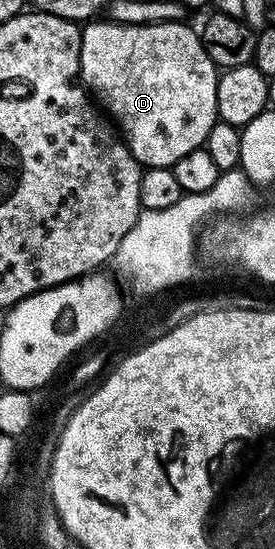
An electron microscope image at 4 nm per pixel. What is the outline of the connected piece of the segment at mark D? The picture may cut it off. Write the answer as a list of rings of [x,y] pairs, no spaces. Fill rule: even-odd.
[[[89,22],[81,28],[82,85],[95,93],[96,103],[115,121],[130,154],[138,164],[145,168],[172,168],[179,158],[183,158],[183,154],[191,154],[191,150],[202,147],[213,125],[218,123],[217,65],[211,62],[207,50],[201,44],[200,35],[194,29],[192,32],[188,23],[97,23]]]

